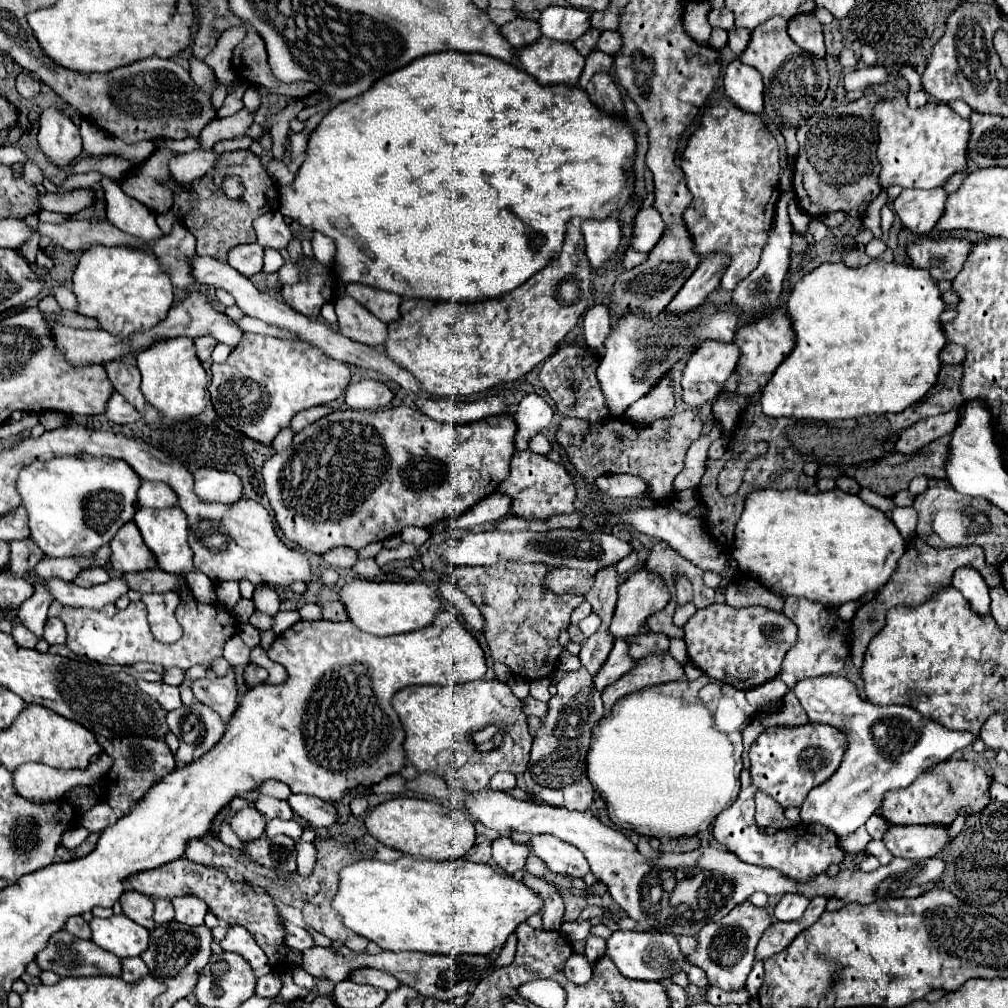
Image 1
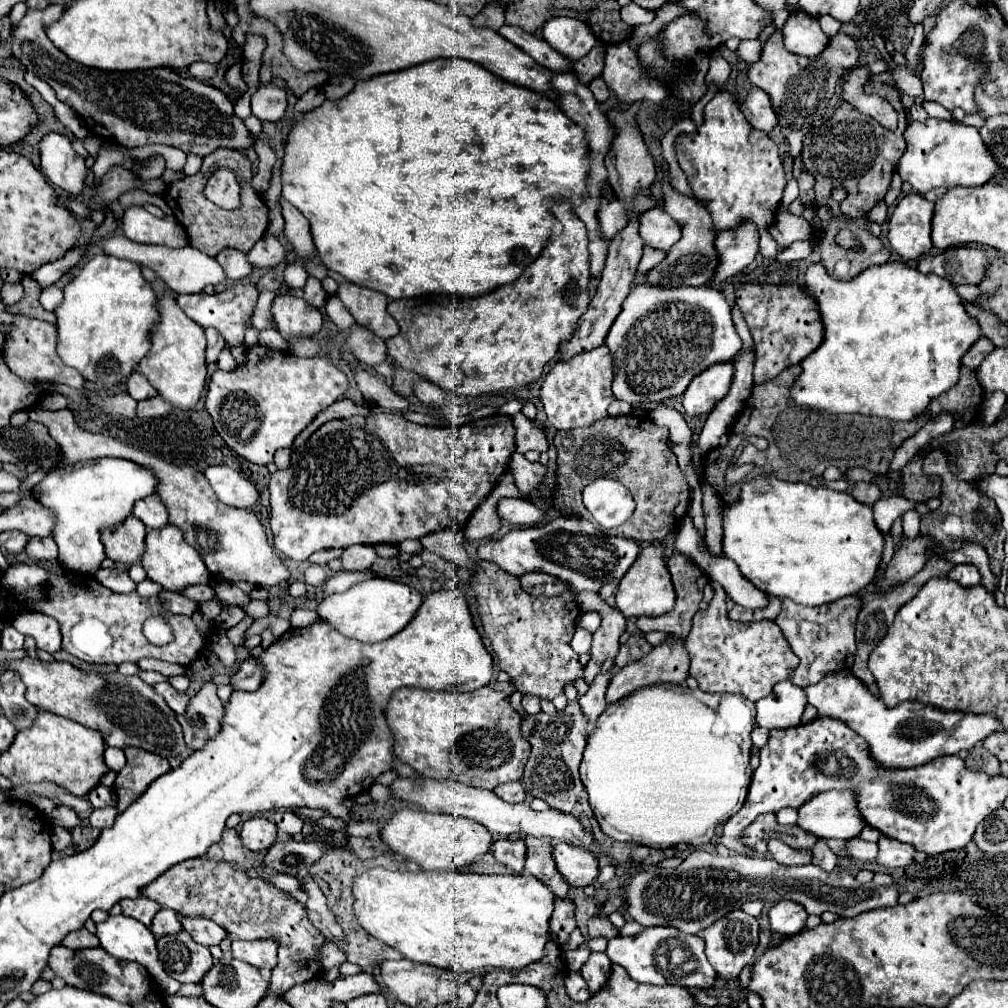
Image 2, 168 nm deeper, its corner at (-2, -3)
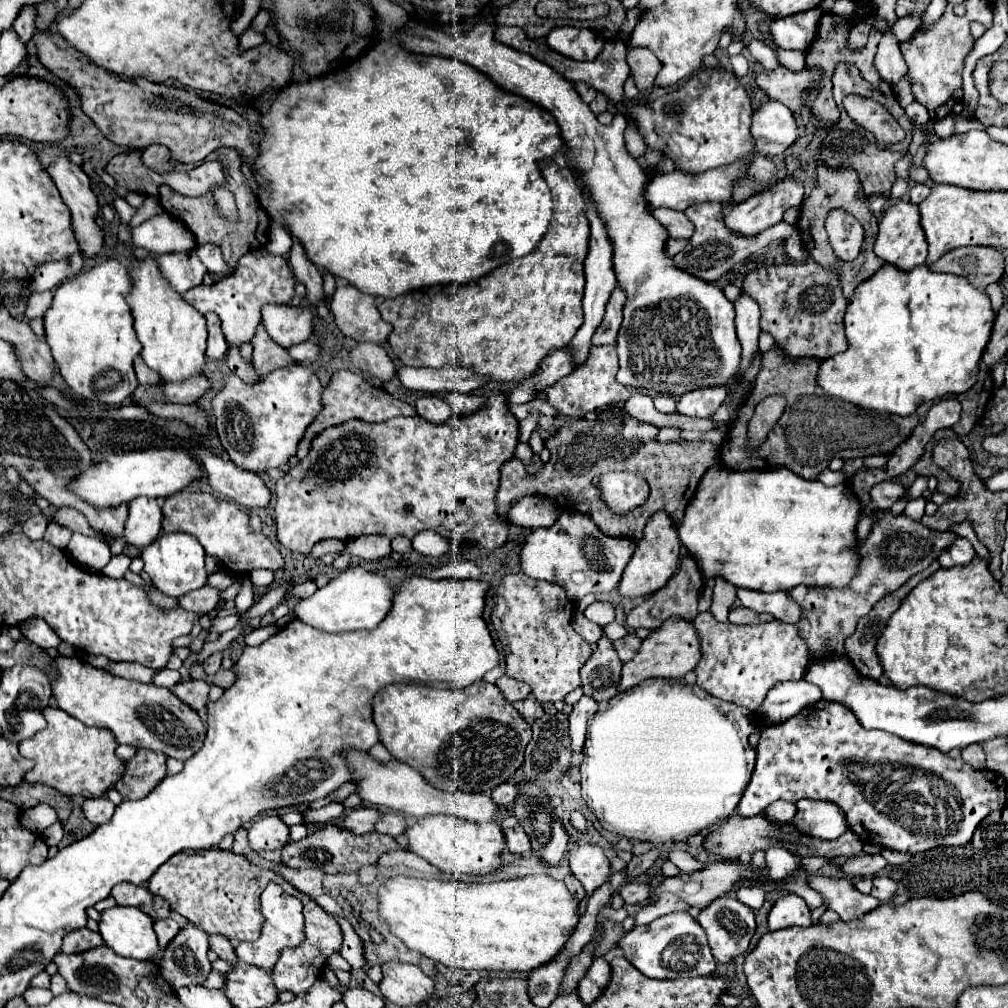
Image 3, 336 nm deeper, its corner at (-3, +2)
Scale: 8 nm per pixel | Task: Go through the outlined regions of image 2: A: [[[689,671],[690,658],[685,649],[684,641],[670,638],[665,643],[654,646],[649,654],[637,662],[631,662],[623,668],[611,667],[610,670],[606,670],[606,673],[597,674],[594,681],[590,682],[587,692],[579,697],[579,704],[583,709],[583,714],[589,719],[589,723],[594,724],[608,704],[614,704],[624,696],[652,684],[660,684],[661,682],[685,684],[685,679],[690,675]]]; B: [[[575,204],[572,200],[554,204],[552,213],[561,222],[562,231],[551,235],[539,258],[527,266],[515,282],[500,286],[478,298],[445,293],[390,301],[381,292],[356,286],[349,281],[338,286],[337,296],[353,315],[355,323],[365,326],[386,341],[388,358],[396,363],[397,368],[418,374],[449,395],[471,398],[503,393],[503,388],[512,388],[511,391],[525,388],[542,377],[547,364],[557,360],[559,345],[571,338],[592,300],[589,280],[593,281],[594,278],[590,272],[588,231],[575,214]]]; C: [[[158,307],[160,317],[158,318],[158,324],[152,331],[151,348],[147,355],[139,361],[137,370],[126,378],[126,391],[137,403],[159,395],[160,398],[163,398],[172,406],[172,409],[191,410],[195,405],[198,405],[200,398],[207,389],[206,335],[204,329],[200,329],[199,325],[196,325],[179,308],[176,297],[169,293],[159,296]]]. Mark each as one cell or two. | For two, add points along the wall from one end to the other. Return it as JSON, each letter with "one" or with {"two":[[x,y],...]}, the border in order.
{"A":{"two":[[618,668],[610,677],[604,691],[604,698],[608,703]]},"B":{"two":[[390,301],[387,304],[386,310],[396,322],[398,332],[386,341]]},"C":{"two":[[137,369],[147,382],[158,394]]}}

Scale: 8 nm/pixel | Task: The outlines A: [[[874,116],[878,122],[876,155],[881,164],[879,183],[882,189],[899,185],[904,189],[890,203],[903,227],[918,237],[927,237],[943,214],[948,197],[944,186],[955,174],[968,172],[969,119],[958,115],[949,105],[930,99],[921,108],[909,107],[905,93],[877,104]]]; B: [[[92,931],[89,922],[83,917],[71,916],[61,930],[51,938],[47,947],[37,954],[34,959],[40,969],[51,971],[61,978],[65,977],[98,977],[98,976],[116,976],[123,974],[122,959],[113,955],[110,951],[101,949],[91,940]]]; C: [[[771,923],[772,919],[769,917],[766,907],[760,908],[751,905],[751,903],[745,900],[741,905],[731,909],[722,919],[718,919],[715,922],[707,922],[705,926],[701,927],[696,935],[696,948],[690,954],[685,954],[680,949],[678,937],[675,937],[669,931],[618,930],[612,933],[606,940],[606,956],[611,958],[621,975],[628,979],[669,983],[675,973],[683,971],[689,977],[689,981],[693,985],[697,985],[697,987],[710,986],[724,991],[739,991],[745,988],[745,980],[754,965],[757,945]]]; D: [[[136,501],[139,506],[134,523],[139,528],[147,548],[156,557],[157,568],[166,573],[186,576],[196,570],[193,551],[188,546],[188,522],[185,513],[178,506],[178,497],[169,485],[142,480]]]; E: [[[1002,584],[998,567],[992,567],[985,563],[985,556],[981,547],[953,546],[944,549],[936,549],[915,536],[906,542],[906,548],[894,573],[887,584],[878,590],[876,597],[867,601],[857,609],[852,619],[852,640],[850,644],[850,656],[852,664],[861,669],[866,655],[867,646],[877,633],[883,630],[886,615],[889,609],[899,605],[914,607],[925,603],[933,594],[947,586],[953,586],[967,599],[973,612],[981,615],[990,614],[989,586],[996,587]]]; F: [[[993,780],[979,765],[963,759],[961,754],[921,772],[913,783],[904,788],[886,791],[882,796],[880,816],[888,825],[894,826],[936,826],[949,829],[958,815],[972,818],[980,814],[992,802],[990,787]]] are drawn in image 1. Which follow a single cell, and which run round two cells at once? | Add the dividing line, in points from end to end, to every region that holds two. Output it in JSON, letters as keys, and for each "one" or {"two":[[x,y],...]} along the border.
{"A":{"two":[[943,187],[935,186],[925,189],[917,187],[904,188]]},"B":{"two":[[63,930],[79,938],[90,940]]},"C":{"two":[[688,954],[687,957],[703,969],[708,985]]},"D":{"two":[[177,506],[160,509],[139,507]]},"E":{"two":[[951,585],[952,574],[960,566],[971,565],[988,586]]},"F":"one"}

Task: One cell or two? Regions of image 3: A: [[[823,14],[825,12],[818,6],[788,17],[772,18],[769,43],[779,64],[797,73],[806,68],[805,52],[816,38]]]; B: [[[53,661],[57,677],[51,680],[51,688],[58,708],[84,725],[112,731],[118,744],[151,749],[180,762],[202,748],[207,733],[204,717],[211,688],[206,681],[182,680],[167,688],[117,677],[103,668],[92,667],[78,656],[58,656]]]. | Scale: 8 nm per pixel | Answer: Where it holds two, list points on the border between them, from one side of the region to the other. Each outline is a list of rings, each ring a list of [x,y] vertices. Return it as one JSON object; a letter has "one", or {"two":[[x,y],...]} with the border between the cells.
{"A":{"two":[[772,46],[788,48],[804,52]]},"B":{"two":[[171,688],[180,699],[203,717]]}}

